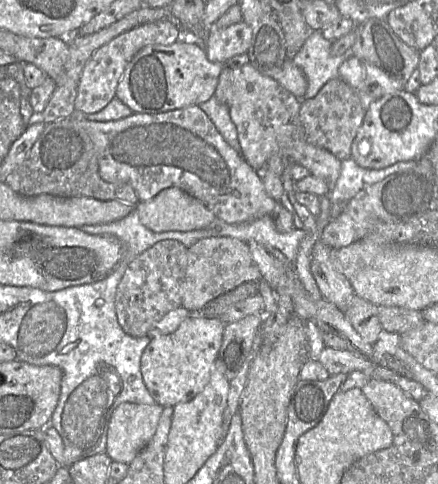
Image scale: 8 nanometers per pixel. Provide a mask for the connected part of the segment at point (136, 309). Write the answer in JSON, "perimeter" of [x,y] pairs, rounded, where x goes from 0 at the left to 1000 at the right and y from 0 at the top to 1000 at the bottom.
{"perimeter":[[[402,496],[363,498],[317,525],[288,554],[263,610],[263,645],[279,682],[326,696],[386,643],[413,632],[411,595],[427,552],[429,512]]]}

